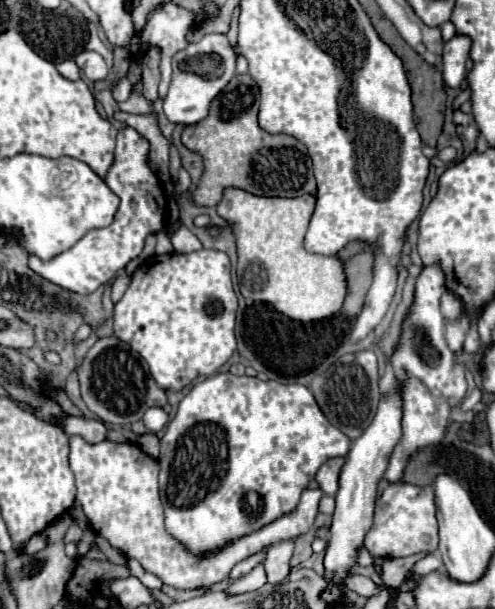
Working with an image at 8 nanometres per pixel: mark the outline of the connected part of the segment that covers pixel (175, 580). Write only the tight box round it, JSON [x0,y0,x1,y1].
[70,435,322,589]

